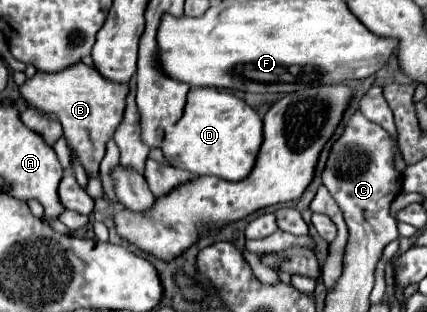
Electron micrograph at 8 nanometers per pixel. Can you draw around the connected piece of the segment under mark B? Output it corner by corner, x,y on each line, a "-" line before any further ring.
76,63
76,67
68,67
56,75
36,73
20,87
20,93
32,107
40,111
56,111
64,137
74,149
74,157
84,165
88,175
98,175
98,165
106,153
106,143
112,139
124,117
130,87
124,83
112,83
94,67

